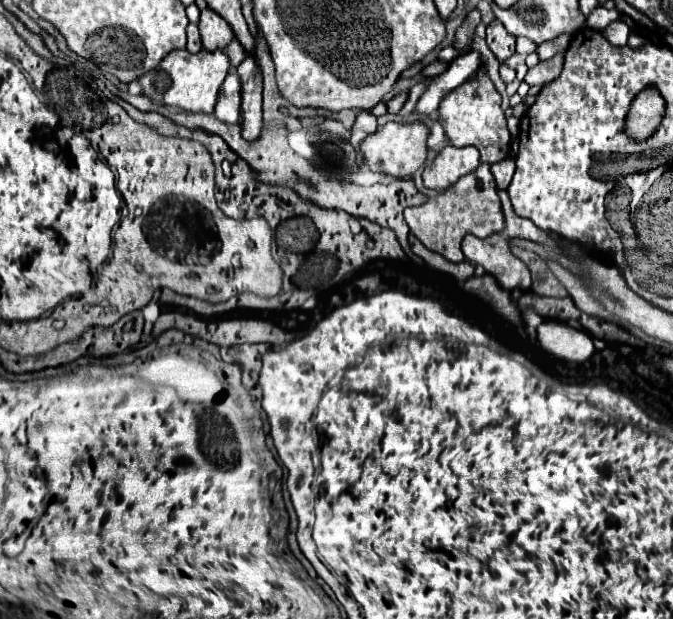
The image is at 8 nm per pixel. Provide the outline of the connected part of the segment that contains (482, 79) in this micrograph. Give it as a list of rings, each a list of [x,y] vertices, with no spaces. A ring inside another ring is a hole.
[[[480,63],[470,79],[442,97],[436,119],[454,147],[474,145],[480,151],[480,161],[484,163],[498,163],[510,155],[510,133],[506,129],[504,111],[500,109],[500,95],[494,89],[484,63]]]

